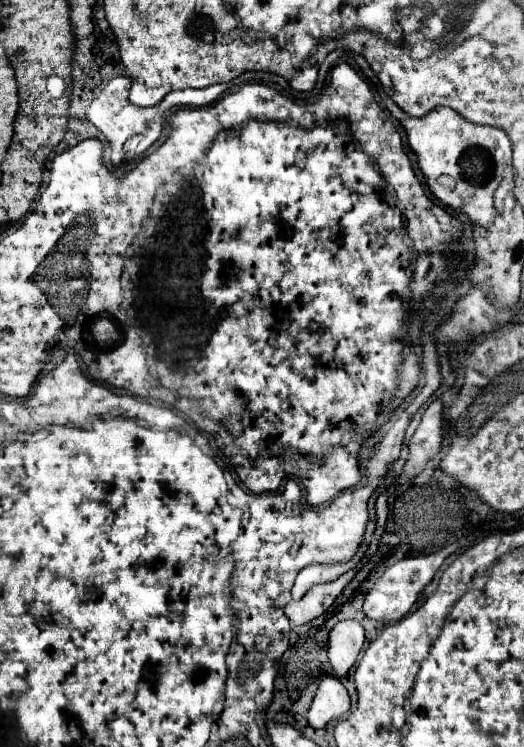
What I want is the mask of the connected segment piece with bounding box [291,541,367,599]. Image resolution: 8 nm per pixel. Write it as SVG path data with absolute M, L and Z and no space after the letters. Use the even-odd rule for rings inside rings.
M367 541L359 547L359 553L351 559L351 561L345 561L345 563L331 563L331 565L307 565L295 579L295 585L291 589L291 595L293 599L301 599L313 585L317 583L327 583L327 581L333 581L337 579L341 573L349 571L361 557L363 549L367 547Z

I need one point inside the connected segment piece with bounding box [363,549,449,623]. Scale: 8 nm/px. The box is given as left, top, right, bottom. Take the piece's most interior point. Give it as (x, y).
(392, 596)

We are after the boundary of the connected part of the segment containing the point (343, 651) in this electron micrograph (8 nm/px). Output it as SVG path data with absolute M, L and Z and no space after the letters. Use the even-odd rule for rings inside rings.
M341 621L329 633L329 663L337 677L349 673L365 643L365 629L357 621Z

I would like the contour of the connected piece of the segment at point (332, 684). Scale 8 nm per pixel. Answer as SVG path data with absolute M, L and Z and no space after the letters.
M325 677L317 689L317 697L309 709L309 725L315 729L325 727L333 719L349 713L349 695L337 677Z

